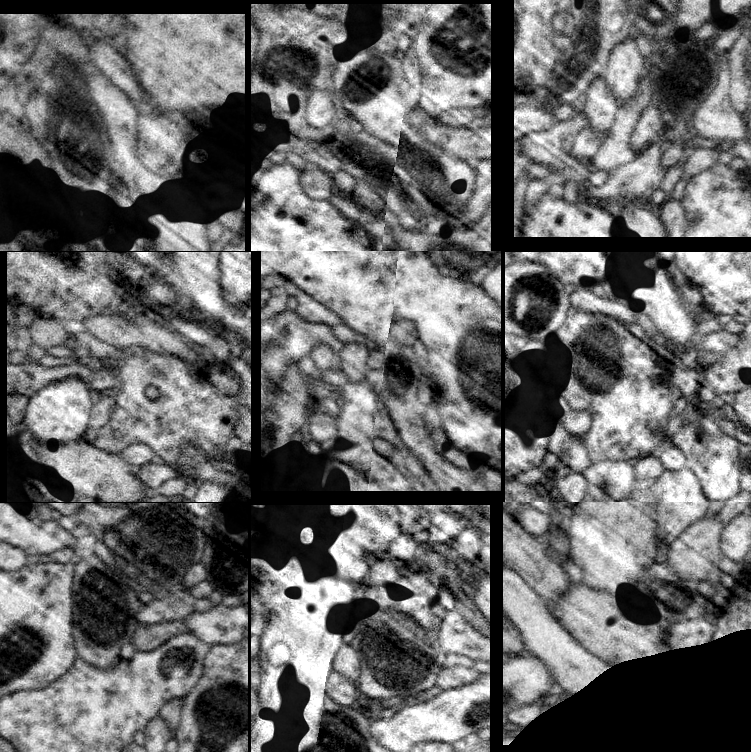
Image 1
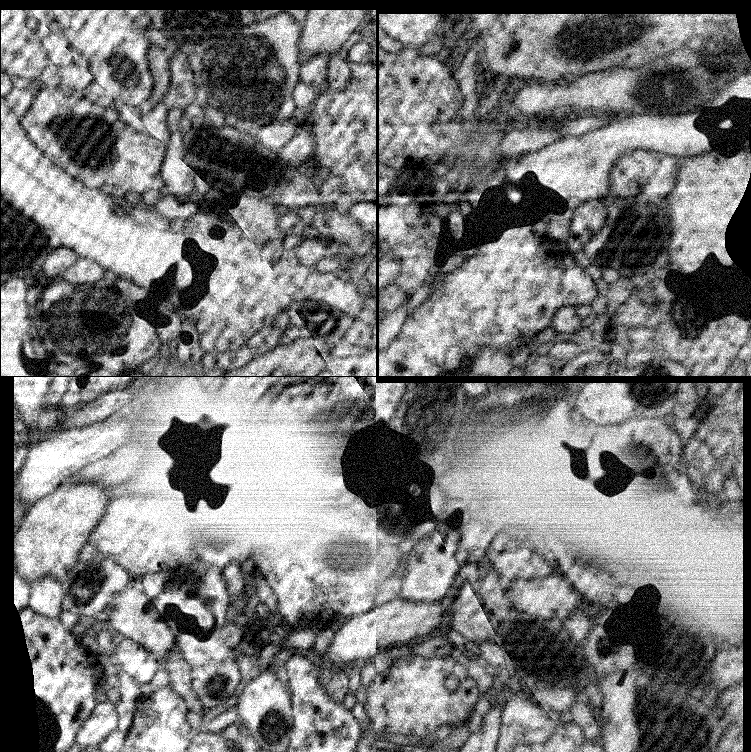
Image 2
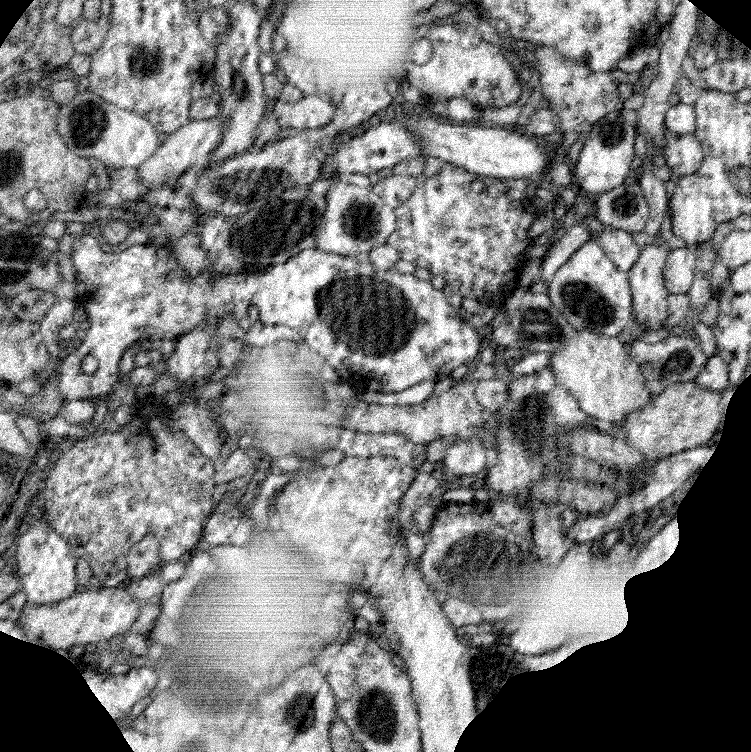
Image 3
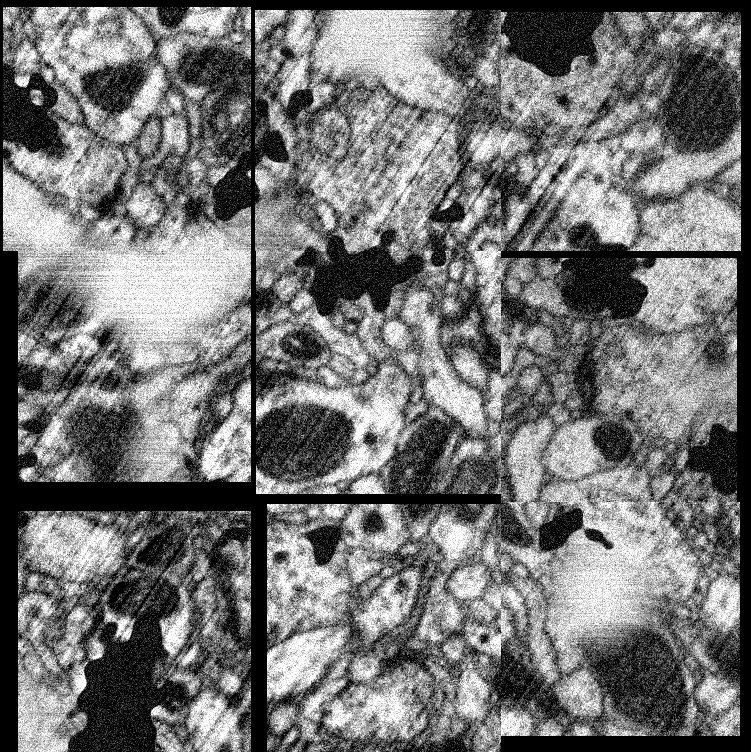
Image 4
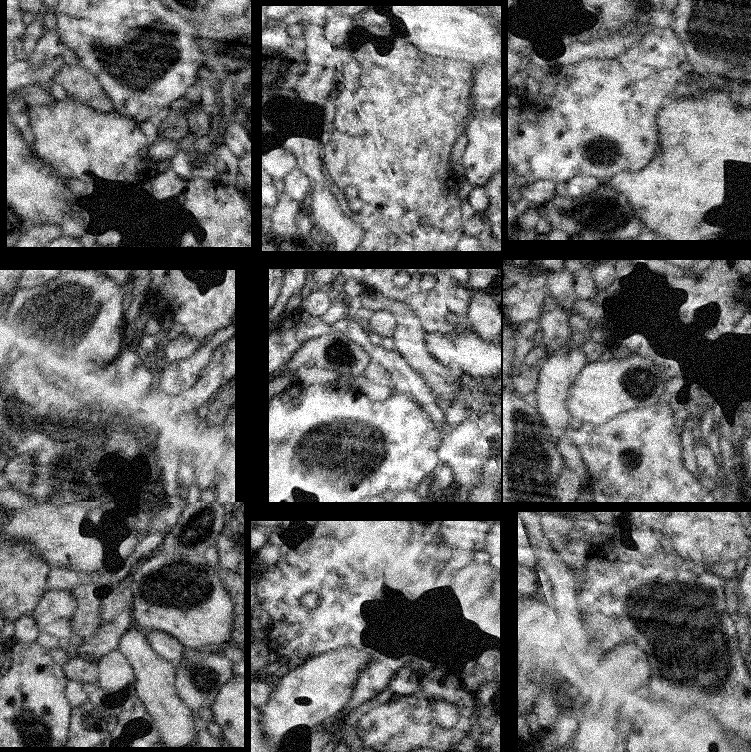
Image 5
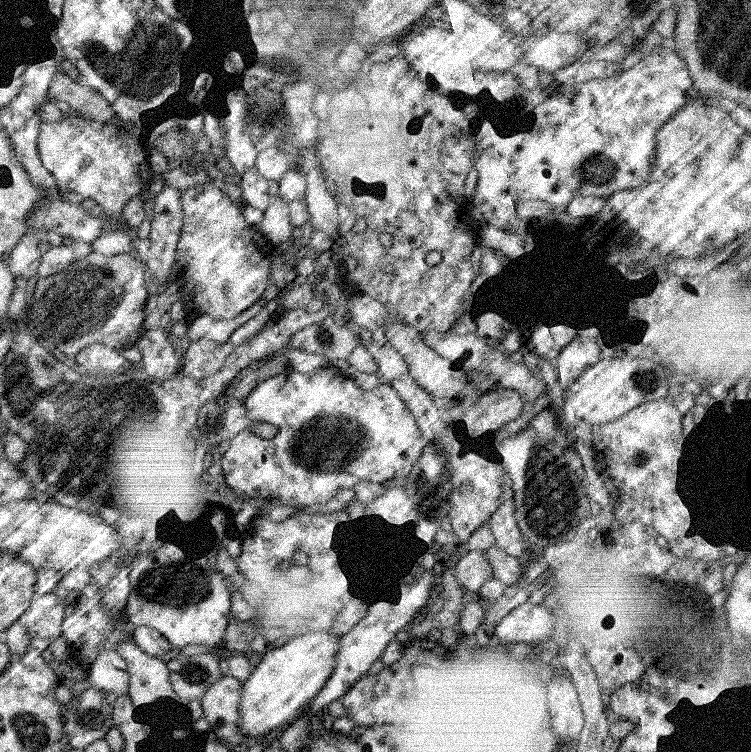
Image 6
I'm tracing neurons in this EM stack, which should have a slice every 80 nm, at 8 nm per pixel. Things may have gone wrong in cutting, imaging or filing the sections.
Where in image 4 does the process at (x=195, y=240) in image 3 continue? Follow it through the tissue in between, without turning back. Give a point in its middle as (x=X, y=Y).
(x=467, y=361)

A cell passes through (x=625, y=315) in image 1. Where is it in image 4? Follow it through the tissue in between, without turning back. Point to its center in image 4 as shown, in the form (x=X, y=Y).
(x=363, y=564)

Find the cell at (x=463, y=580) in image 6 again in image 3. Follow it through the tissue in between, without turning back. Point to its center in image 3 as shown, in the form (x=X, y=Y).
(x=309, y=112)

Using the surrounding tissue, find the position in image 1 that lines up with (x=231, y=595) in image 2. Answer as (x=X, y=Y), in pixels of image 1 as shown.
(x=662, y=466)

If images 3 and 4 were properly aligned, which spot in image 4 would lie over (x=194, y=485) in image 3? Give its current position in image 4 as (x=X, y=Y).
(x=335, y=217)

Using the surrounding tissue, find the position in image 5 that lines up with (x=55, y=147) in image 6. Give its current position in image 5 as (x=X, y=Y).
(x=54, y=137)

